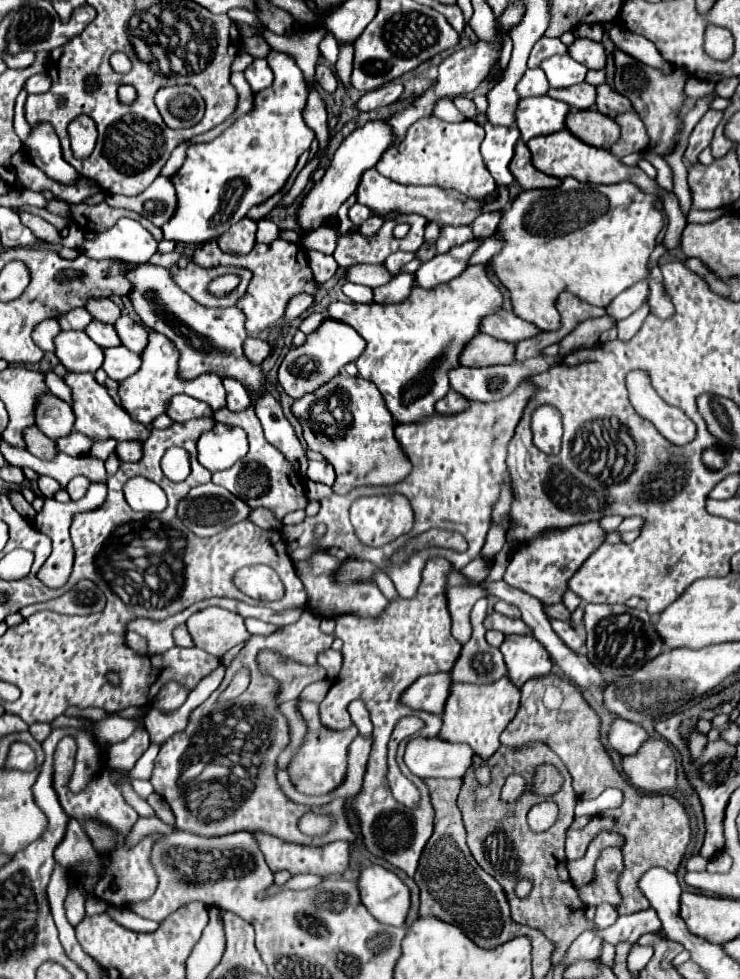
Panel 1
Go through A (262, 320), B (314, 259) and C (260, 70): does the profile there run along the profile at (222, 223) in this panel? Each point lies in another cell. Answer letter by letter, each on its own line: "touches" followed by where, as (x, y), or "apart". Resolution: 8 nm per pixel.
A: touches (206, 241)
B: apart
C: touches (271, 72)

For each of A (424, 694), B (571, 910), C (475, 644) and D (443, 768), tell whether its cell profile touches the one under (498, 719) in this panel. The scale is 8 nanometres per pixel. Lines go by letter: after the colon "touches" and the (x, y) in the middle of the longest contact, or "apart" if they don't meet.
A: touches (446, 698)
B: touches (493, 753)
C: touches (478, 683)
D: touches (457, 742)

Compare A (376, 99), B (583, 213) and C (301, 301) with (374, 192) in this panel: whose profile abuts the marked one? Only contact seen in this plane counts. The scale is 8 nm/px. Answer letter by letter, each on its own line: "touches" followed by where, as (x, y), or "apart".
A: apart
B: touches (507, 206)
C: apart

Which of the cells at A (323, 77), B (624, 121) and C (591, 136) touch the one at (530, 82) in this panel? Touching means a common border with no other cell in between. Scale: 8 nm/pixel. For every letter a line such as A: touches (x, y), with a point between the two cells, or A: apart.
A: apart
B: apart
C: apart

